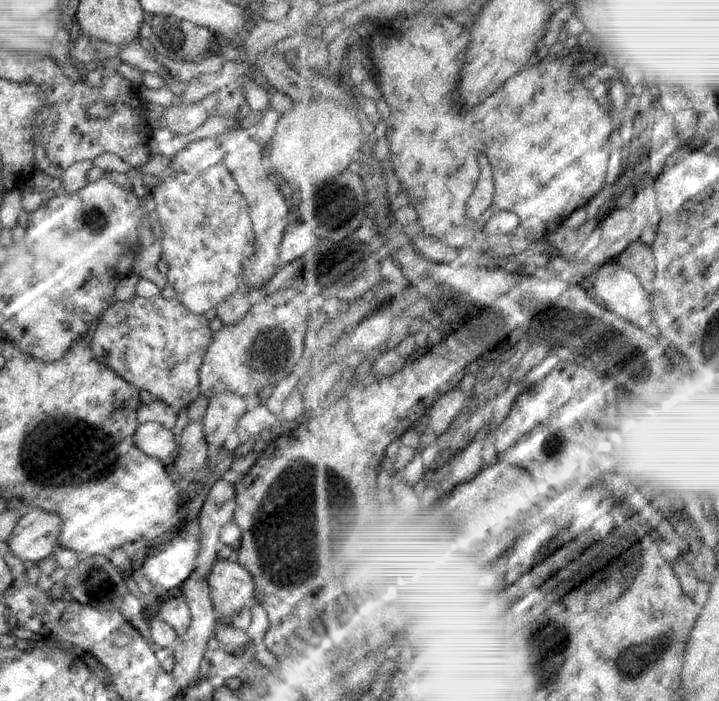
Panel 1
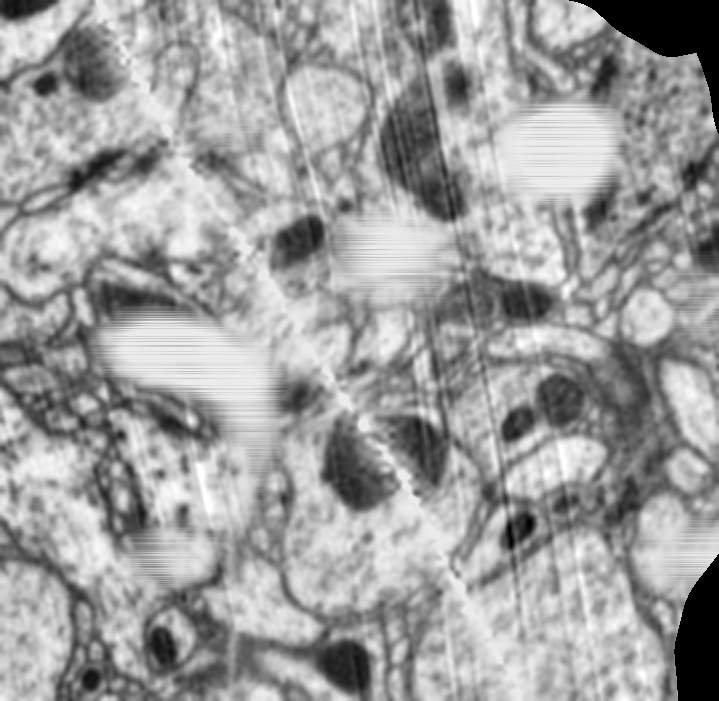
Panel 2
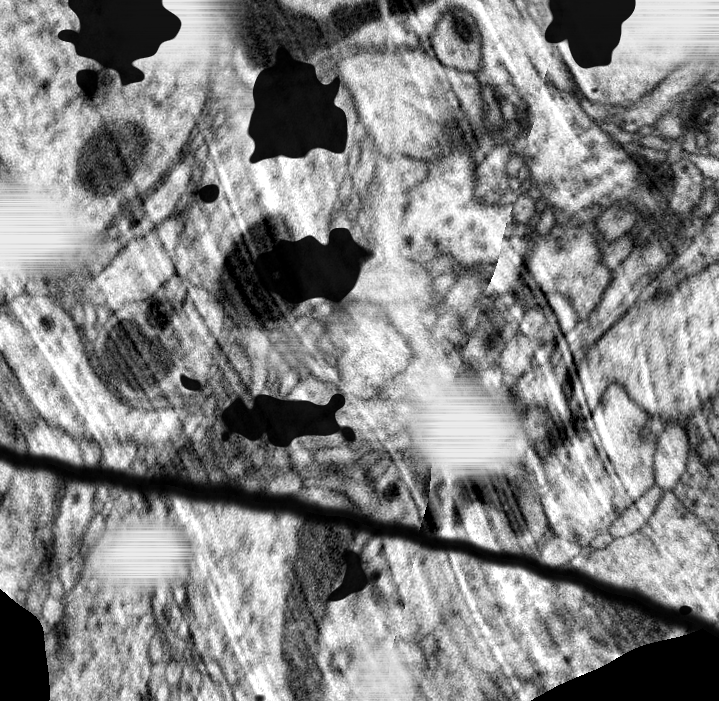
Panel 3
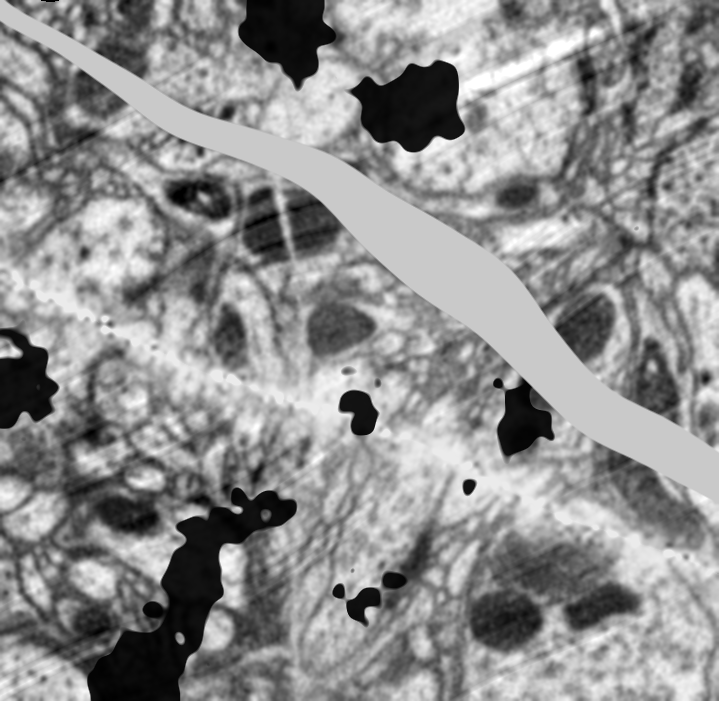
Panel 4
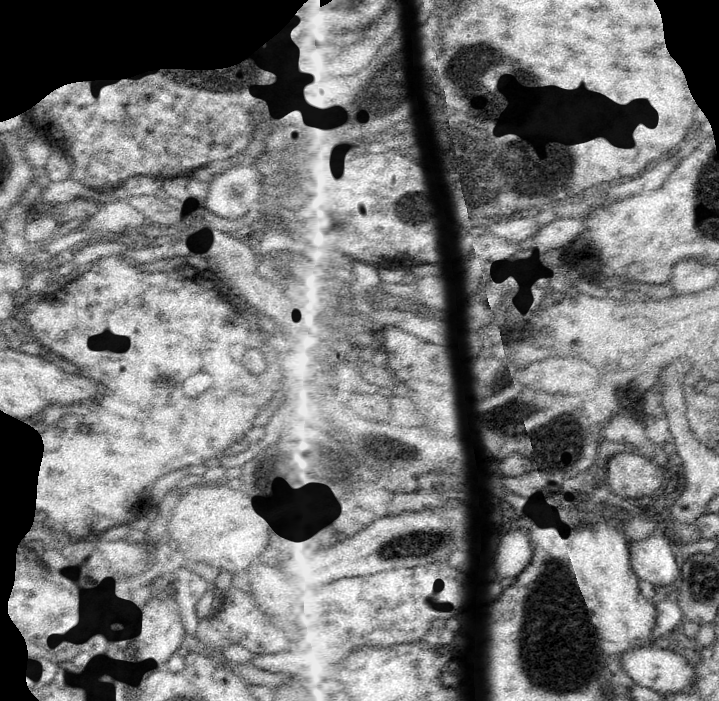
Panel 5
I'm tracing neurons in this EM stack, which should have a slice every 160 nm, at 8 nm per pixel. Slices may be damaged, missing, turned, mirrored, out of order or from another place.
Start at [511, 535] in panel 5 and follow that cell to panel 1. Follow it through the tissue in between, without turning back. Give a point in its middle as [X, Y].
[153, 440]

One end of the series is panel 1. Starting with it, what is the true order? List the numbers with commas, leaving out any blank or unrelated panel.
1, 5, 4, 3, 2

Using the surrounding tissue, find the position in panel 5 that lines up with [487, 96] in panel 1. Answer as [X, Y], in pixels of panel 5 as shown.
[117, 385]

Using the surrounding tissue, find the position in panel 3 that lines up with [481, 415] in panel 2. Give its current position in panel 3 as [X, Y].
[186, 329]

